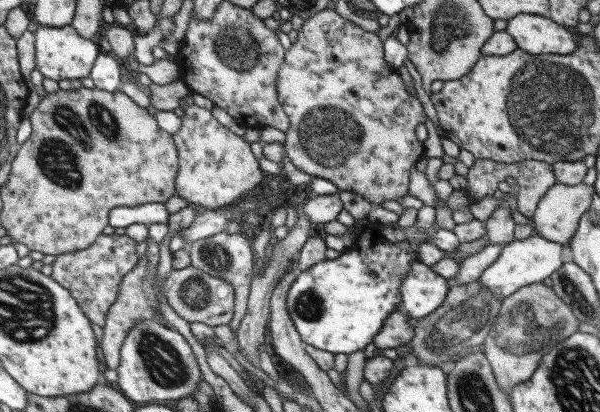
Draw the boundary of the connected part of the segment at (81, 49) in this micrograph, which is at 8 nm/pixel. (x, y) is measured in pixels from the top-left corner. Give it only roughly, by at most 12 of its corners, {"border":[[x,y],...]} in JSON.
{"border":[[40,25],[36,69],[47,79],[83,79],[99,46],[71,25]]}

